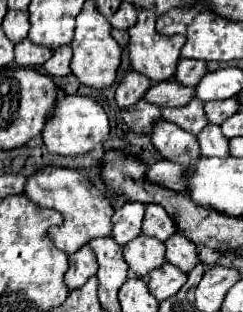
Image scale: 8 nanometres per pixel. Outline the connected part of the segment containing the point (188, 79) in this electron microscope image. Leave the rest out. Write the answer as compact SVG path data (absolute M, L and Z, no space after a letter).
M181 59L179 65L177 65L177 73L175 73L175 79L183 85L189 85L189 87L195 87L199 83L199 79L207 73L207 71L217 70L223 67L219 62L209 61L195 61L195 59Z

